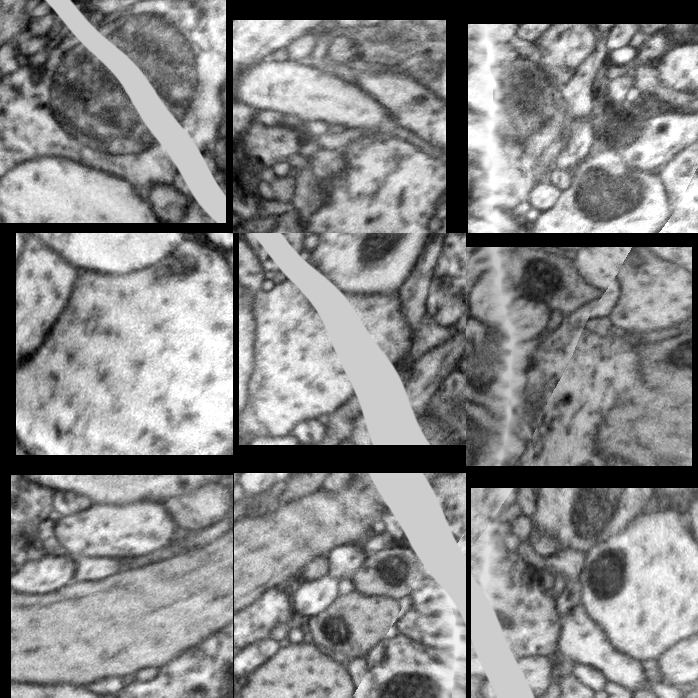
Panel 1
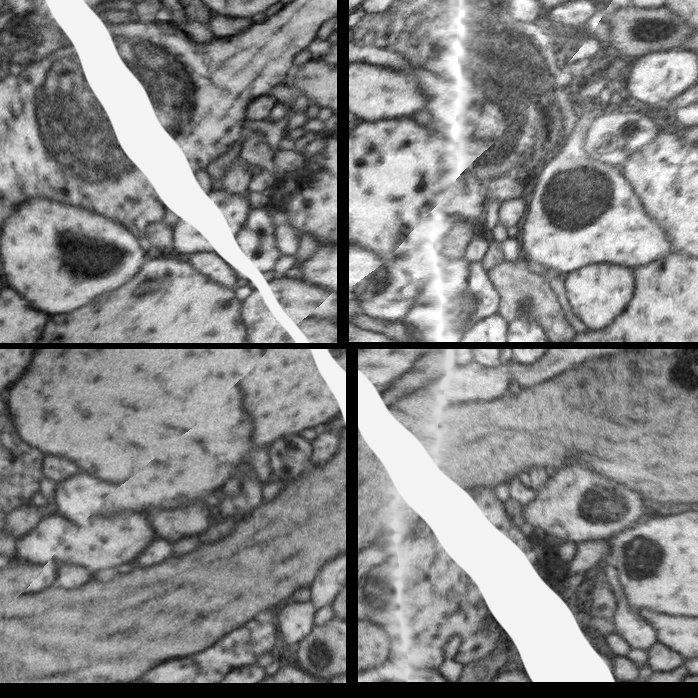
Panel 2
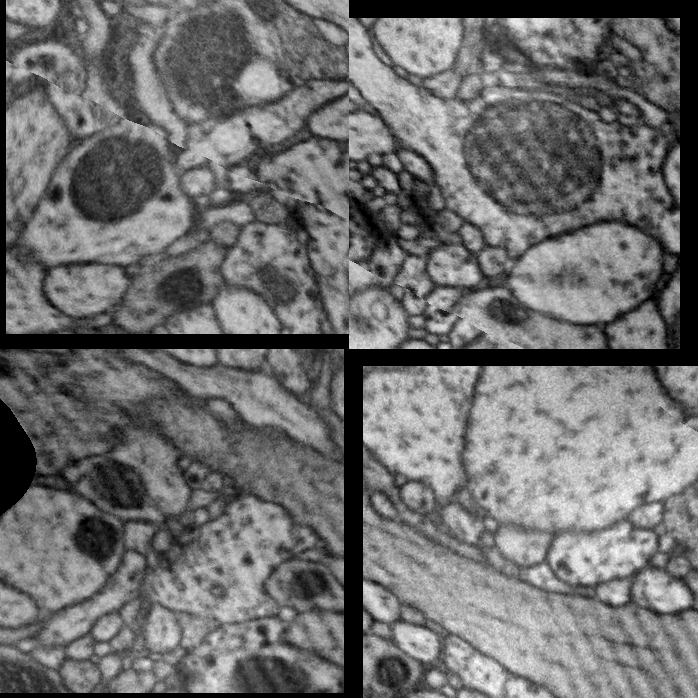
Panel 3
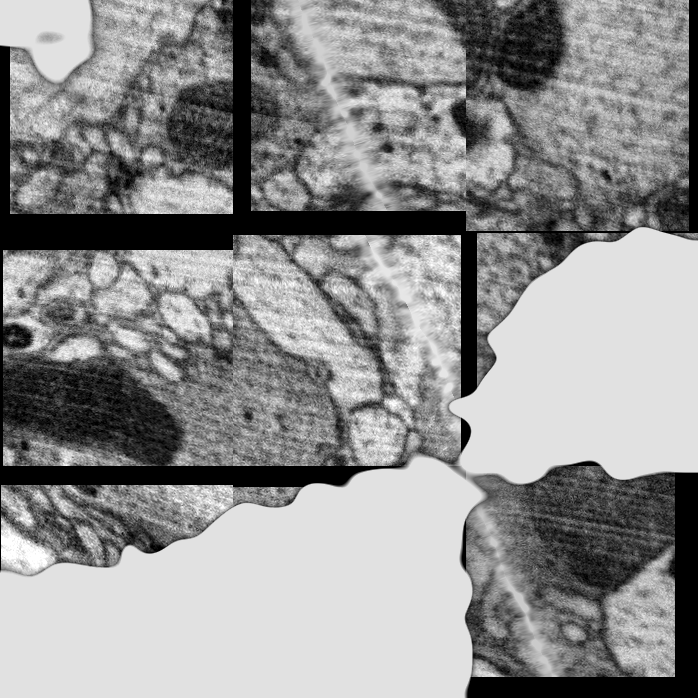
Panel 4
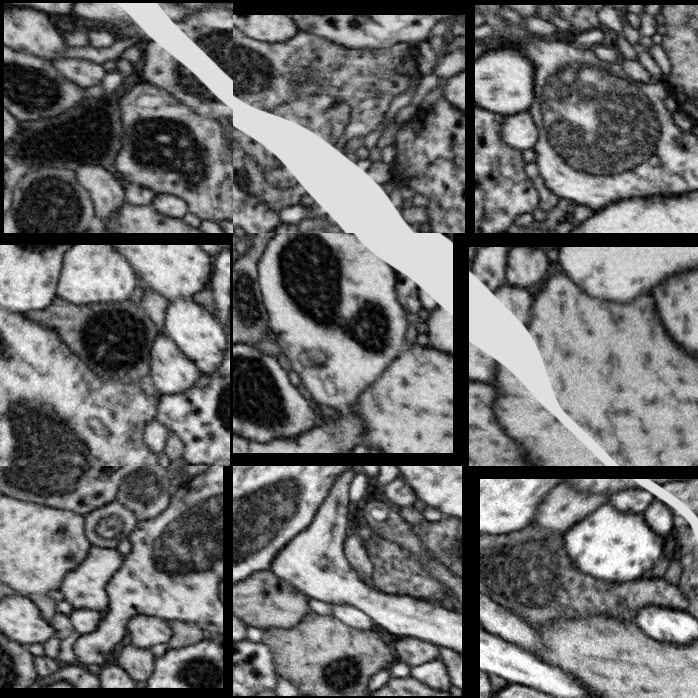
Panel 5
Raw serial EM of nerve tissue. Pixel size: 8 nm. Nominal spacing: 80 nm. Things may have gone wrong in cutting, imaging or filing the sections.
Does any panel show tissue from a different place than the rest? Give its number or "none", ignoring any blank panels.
4

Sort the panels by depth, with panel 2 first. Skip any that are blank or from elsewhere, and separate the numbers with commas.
2, 3, 1, 5

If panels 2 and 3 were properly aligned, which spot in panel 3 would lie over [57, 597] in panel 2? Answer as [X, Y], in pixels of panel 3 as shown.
[626, 613]

